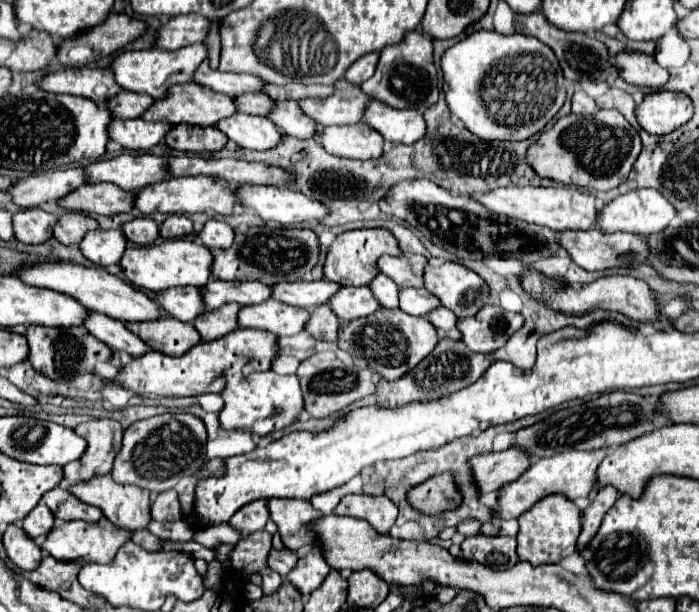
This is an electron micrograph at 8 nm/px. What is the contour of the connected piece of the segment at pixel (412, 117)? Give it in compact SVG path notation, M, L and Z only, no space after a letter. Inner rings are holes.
M373 99L367 107L365 123L375 127L385 141L413 145L427 133L427 123L417 111L395 111L385 103Z

